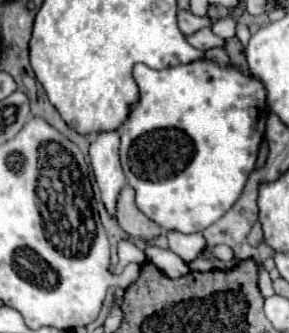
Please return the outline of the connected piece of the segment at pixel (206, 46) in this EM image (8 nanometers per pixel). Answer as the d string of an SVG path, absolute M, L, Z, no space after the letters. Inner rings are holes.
M200 28L198 32L194 32L194 36L186 36L186 40L194 46L194 48L200 48L200 50L210 50L210 48L216 48L216 46L224 46L224 40L218 38L210 28Z

